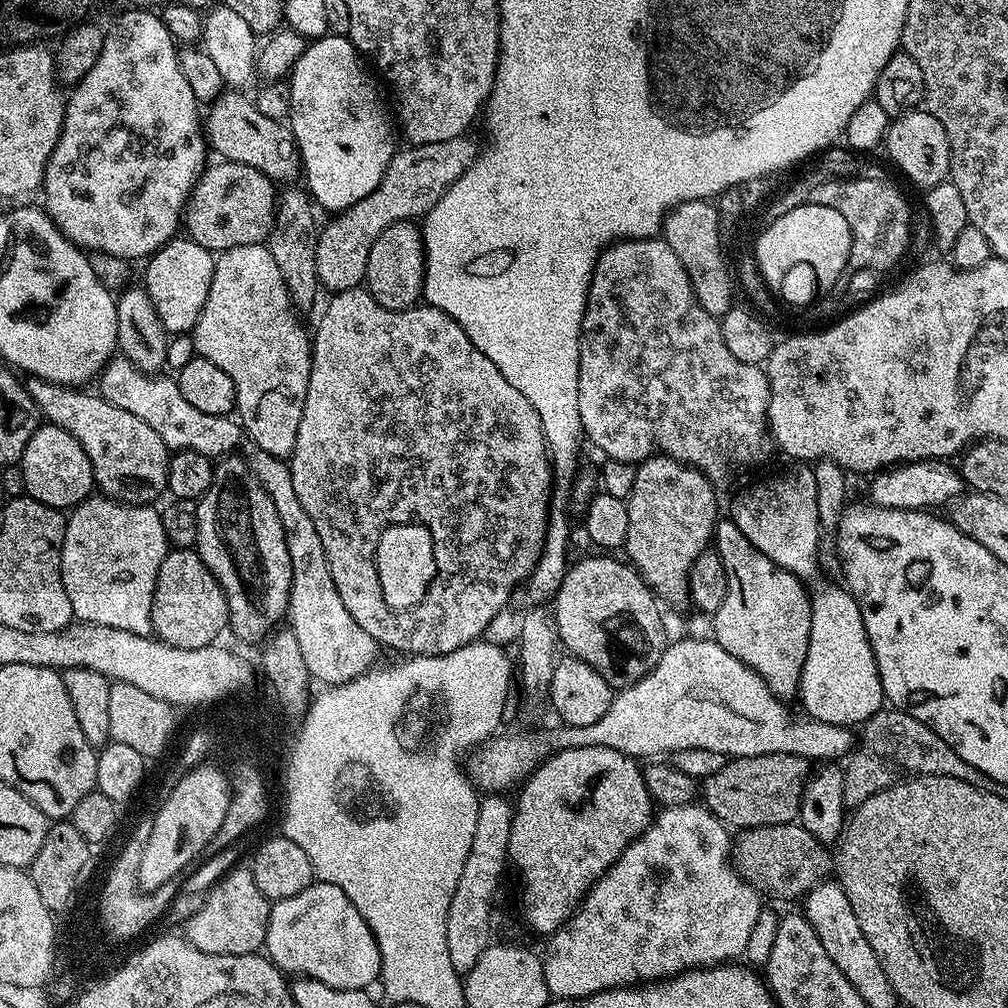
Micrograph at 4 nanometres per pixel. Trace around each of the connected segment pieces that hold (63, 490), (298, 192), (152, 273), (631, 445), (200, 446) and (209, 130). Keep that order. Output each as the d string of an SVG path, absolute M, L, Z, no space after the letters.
M41 423L30 442L26 442L18 467L24 475L25 493L51 508L71 510L93 495L92 467L90 458L86 458L86 450L78 446L74 434L66 434L66 430L56 425Z
M284 186L279 189L274 226L270 230L266 246L270 254L274 254L274 262L278 262L278 270L286 282L293 305L303 310L315 306L316 291L321 291L322 285L316 265L317 209L314 207L312 196L303 187L300 187L301 189L296 187L300 186Z
M173 238L163 244L143 265L142 287L150 294L150 302L154 302L154 310L169 334L191 333L202 314L202 306L206 306L216 265L216 256L206 246L198 246L191 238L180 239Z
M662 238L647 240L618 240L609 244L596 260L596 268L592 272L592 283L588 286L588 301L582 318L580 331L580 365L578 366L578 414L582 418L584 436L609 460L637 465L641 460L649 460L651 456L669 456L678 462L696 468L704 474L713 485L720 486L723 480L744 472L747 468L756 468L764 464L774 453L772 433L768 430L768 389L767 371L759 364L743 364L730 354L726 341L722 338L720 321L712 316L698 302L694 294L694 286L686 274L686 266L678 262L678 254L670 250L670 246Z
M113 358L104 365L104 370L98 377L98 395L122 410L130 410L134 418L142 418L142 422L151 426L158 438L166 442L169 450L194 450L213 458L235 453L239 449L236 447L240 444L240 436L242 440L241 425L231 415L202 414L202 410L190 406L190 402L182 398L179 383L170 377L172 376L168 374L145 374L129 360Z
M225 90L212 101L202 124L207 147L224 160L254 166L254 170L266 174L273 182L299 181L302 176L301 160L291 128L287 123L266 118L266 114L258 111L255 103L242 93L240 90Z

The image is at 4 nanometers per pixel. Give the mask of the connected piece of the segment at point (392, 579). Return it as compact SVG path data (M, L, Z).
M394 524L384 529L376 551L376 569L384 601L391 609L412 609L424 600L436 577L433 536L424 524Z

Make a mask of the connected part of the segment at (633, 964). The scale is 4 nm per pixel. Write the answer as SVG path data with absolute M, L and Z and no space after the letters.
M693 802L673 808L660 808L653 815L648 829L634 842L630 842L630 846L626 846L626 850L610 865L606 874L602 874L602 878L598 878L596 885L585 894L573 916L558 931L547 937L545 944L548 945L545 946L544 952L542 951L542 959L545 982L551 995L557 1000L575 1002L606 990L631 988L642 984L651 984L657 980L668 980L671 976L680 976L692 968L710 968L743 957L747 950L750 934L754 931L754 924L758 922L759 914L762 911L762 905L760 905L762 896L751 884L747 884L737 874L730 859L730 836L728 840L728 834L730 832L726 825L699 803Z

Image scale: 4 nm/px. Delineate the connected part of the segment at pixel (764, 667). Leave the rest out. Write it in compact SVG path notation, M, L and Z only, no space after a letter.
M730 518L717 523L714 550L722 558L722 566L726 566L728 585L726 599L711 617L711 635L726 653L758 673L778 700L788 702L800 691L800 675L810 642L809 589L790 570L770 562Z

